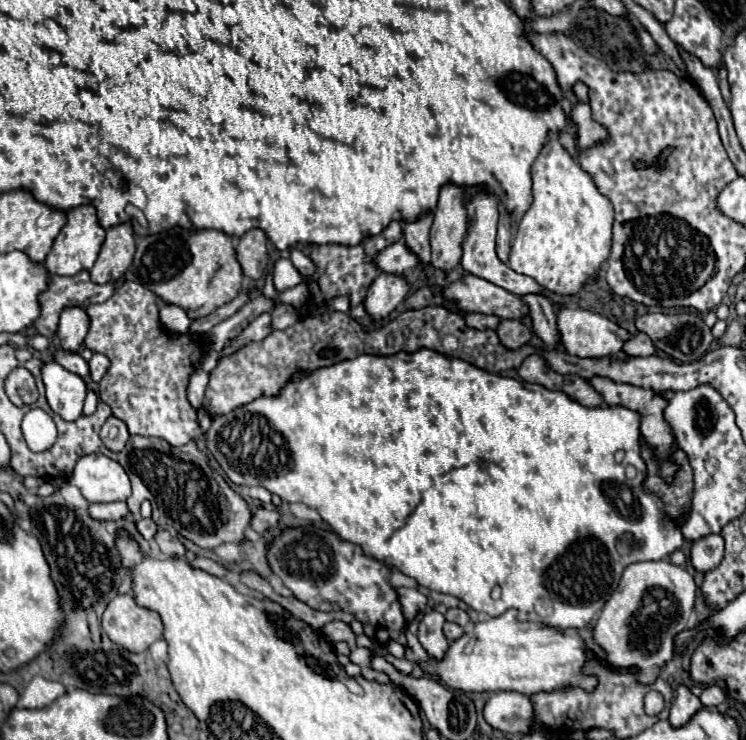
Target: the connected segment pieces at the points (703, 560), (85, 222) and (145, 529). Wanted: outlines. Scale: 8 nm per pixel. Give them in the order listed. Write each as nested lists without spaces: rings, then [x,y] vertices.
[[[707,535],[693,543],[691,549],[691,563],[697,571],[711,571],[715,569],[723,559],[723,537],[721,535]]]
[[[79,205],[75,209],[67,211],[67,223],[63,225],[61,233],[57,235],[47,259],[45,259],[45,267],[51,275],[75,275],[83,269],[91,269],[99,249],[105,241],[105,229],[99,225],[97,221],[97,211],[93,205]]]
[[[141,519],[139,523],[137,523],[137,529],[141,531],[141,535],[147,539],[147,541],[151,541],[153,537],[155,537],[155,533],[157,533],[157,525],[155,525],[155,521],[153,519]]]

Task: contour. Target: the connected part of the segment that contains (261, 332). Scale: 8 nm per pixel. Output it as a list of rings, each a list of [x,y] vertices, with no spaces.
[[[263,313],[259,315],[249,327],[239,335],[239,343],[251,343],[251,341],[261,341],[271,333],[271,315]]]

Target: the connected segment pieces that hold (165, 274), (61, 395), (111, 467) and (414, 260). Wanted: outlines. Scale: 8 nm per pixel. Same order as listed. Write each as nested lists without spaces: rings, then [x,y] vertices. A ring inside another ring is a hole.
[[[171,227],[161,233],[137,237],[137,253],[133,271],[145,287],[149,287],[163,303],[175,303],[185,309],[191,319],[205,317],[217,307],[239,295],[243,271],[235,255],[233,239],[221,231],[187,231]]]
[[[43,363],[41,377],[45,385],[47,403],[51,405],[53,413],[57,413],[65,421],[75,421],[83,413],[83,401],[87,393],[85,381],[63,369],[59,363]]]
[[[101,453],[81,457],[71,483],[81,489],[89,503],[125,501],[131,495],[131,483],[123,467]]]
[[[403,241],[393,243],[391,247],[385,247],[377,255],[377,267],[381,271],[395,271],[397,275],[401,275],[409,267],[417,267],[417,263],[419,263],[419,257]]]

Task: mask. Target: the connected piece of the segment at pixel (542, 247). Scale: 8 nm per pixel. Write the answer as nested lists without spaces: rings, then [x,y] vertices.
[[[549,131],[549,139],[533,163],[531,179],[533,203],[513,235],[509,265],[513,271],[533,277],[547,291],[577,293],[587,279],[599,273],[611,251],[613,205],[561,145],[559,133],[553,131]]]

